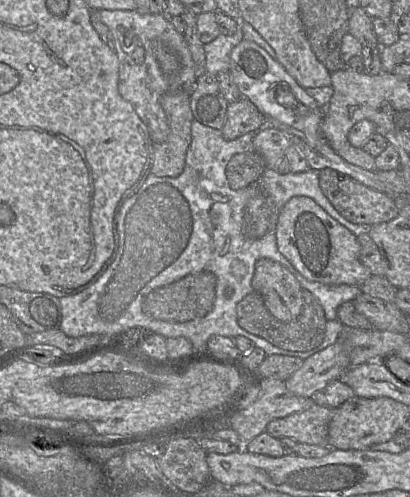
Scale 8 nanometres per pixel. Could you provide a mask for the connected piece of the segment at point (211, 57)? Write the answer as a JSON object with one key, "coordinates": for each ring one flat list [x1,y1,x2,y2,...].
{"coordinates":[[241,22,233,35,220,34,212,42,203,44,205,52,205,69,212,75,229,71,230,53,232,49,243,40]]}

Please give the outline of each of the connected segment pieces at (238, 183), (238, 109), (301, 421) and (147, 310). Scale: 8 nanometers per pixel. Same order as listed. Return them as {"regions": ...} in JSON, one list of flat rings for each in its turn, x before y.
{"regions":[[[255,150,236,154,226,167,229,186,233,190,246,188,258,182,266,169,265,159]],[[241,97,230,103,226,112,226,121,221,129,226,140,234,140,247,133,256,133,266,126,265,117,254,104]],[[314,404,309,409,272,420,266,432,280,439,288,437,298,443,328,445,328,428,334,409]],[[210,271,189,274,180,280,151,291,142,304,143,312,154,319,168,322,187,322,206,316,213,308,217,278]]]}

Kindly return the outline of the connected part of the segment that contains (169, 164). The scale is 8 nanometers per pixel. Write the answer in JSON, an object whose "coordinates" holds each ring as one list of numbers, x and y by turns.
{"coordinates":[[168,92,160,98,160,104,167,116,170,133,164,142,154,144,151,173,157,177,175,178,184,170,191,143,194,117,190,92]]}

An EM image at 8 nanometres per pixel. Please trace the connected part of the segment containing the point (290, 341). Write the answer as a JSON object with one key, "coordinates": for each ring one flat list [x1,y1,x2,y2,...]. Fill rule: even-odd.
{"coordinates":[[303,289,303,307,300,315,293,321,281,322,266,308,263,298,253,291,237,304,237,321,241,328,261,337,274,346,295,352,306,352,317,348,324,340,327,319,319,300,307,289]]}

